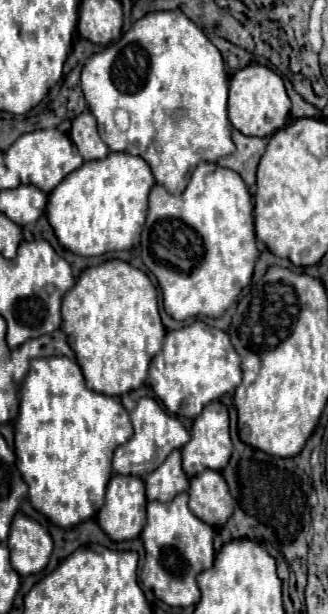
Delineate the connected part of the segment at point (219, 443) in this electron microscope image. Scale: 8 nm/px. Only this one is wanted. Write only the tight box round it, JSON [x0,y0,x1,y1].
[182,402,233,478]

